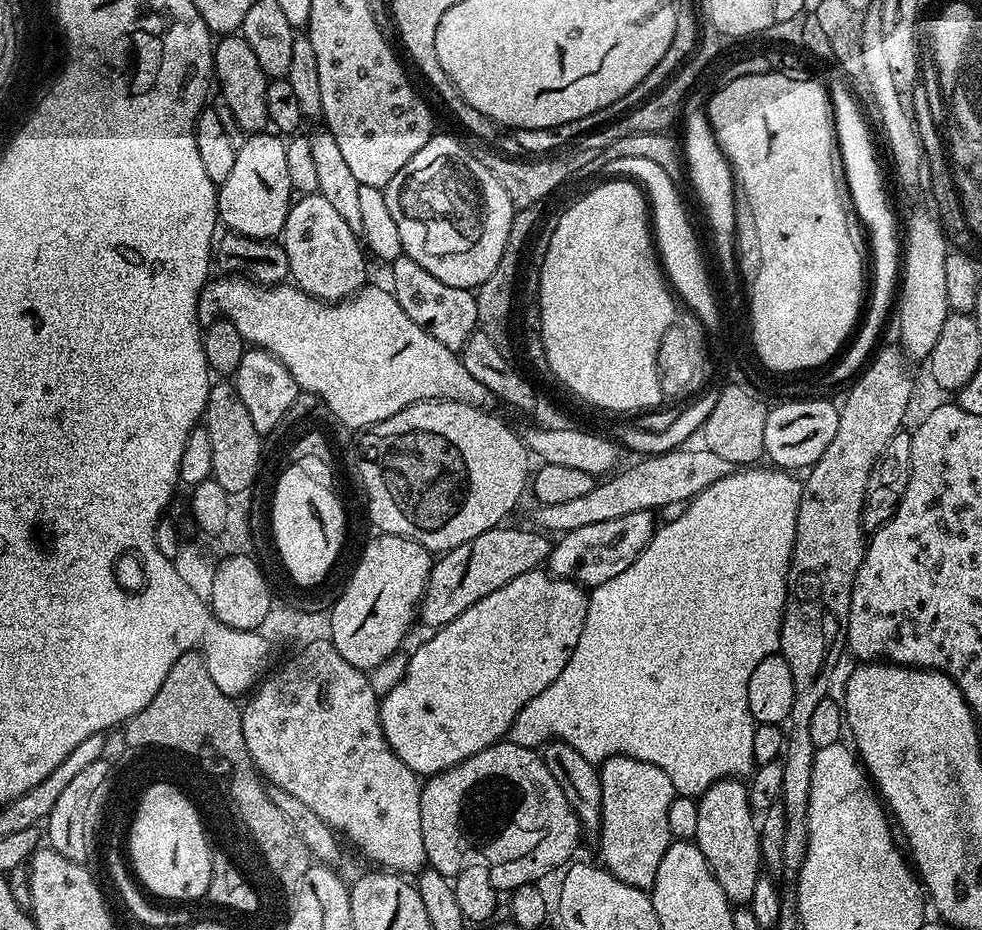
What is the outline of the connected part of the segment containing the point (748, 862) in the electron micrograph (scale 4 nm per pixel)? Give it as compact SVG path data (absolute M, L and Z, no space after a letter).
M729 778L714 782L696 800L698 830L694 843L702 850L718 886L736 906L749 903L762 874L760 830L757 817L748 805L748 786L743 779Z

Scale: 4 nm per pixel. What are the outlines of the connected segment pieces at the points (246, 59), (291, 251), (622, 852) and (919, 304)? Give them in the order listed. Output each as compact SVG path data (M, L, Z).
M224 34L215 41L212 50L212 67L214 69L214 80L220 83L220 96L228 107L227 115L236 123L237 129L245 134L255 134L265 131L269 127L268 111L266 110L266 90L270 83L270 77L264 73L262 66L258 66L258 57L254 50L250 50L250 42L244 40L240 34Z
M304 194L293 203L286 214L286 222L282 233L282 243L286 250L286 262L291 283L301 288L307 296L315 296L317 300L335 302L347 300L365 287L368 276L368 264L364 261L365 249L361 237L334 210L331 202L326 202L319 194Z
M611 756L599 765L599 770L602 782L599 863L618 882L651 889L658 874L658 862L662 862L662 854L666 854L674 839L668 819L670 802L678 795L676 787L666 778L666 770L629 756Z
M931 211L916 212L909 218L908 241L905 239L902 244L902 283L898 288L898 344L904 355L913 361L927 361L928 355L934 350L934 342L938 342L938 334L942 334L942 322L946 322L950 315L946 302L946 258L949 251L948 239Z

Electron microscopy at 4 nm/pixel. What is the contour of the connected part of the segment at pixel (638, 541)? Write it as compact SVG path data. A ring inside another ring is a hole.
M638 510L638 514L626 514L610 522L597 522L563 533L553 543L552 553L546 561L547 567L553 576L559 576L561 580L574 580L585 589L602 586L602 582L610 582L610 578L622 574L622 570L626 570L626 566L630 566L642 550L646 550L658 527L658 520L654 517L652 512Z

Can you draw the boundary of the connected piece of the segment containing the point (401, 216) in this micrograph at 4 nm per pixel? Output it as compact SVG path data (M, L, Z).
M434 134L426 142L426 146L422 146L422 150L418 150L418 154L414 154L414 158L410 158L410 162L406 162L406 166L402 166L402 170L398 170L398 174L394 174L394 178L390 178L390 182L382 191L386 198L386 207L389 208L390 215L394 217L394 222L398 225L398 234L402 237L404 255L410 257L414 262L418 262L418 266L422 266L422 270L430 270L430 274L434 274L434 278L438 278L438 282L446 282L446 286L475 290L482 282L486 282L486 278L490 278L490 274L494 274L494 270L502 258L502 250L508 241L514 207L506 190L503 189L502 182L482 164L475 151L471 152L470 149L464 148L462 141L455 140L452 136Z

